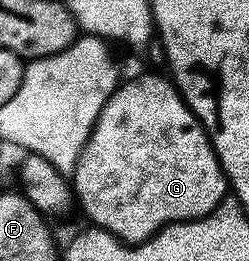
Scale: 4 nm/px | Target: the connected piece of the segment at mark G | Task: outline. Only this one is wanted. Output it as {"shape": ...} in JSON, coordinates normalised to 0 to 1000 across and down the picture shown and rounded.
{"shape":[[[562,287],[550,303],[522,307],[518,318],[498,310],[470,330],[458,360],[426,387],[386,467],[386,490],[369,498],[349,556],[337,559],[337,575],[321,582],[321,605],[305,617],[305,651],[281,674],[281,713],[297,736],[301,774],[321,774],[341,831],[369,851],[357,858],[406,885],[438,885],[446,900],[462,900],[470,916],[518,939],[578,931],[647,870],[671,870],[683,854],[735,854],[763,839],[819,835],[900,766],[924,732],[916,686],[900,670],[900,651],[884,644],[884,621],[851,563],[851,540],[835,529],[835,506],[803,471],[799,448],[739,391],[739,375],[707,341],[703,314],[663,303],[643,287]]]}

